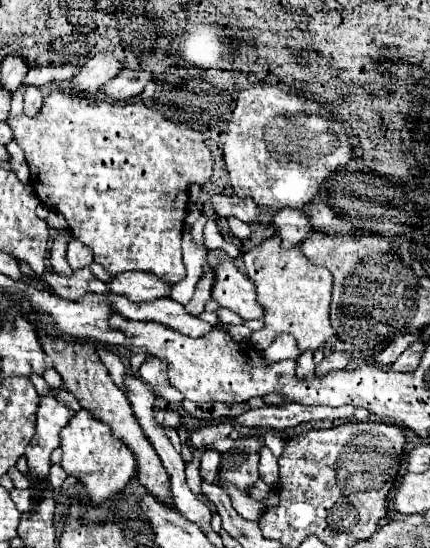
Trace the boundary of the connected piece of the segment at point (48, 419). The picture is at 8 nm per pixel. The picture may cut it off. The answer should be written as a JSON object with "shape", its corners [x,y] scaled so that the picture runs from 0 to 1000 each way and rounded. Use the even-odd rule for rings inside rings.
{"shape":[[[128,710],[95,724],[95,739],[86,750],[86,790],[58,823],[72,874],[95,878],[114,870],[114,834],[123,819],[137,816],[137,790],[165,757],[170,750],[160,746],[160,739],[142,735],[128,724]]]}

